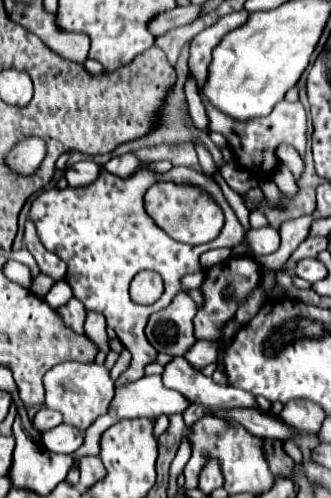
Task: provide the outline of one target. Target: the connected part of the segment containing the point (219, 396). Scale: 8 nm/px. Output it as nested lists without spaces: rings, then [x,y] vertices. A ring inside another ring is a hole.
[[[182,356],[172,358],[172,360],[164,366],[162,380],[164,380],[164,386],[178,390],[180,394],[184,394],[184,396],[192,402],[192,406],[182,414],[184,422],[186,422],[186,430],[192,428],[192,424],[194,424],[196,420],[200,420],[200,418],[204,416],[204,412],[208,412],[208,410],[220,410],[220,408],[256,408],[256,402],[254,402],[254,396],[252,396],[251,393],[242,389],[226,388],[226,386],[222,386],[222,384],[216,384],[212,378],[204,376],[202,372],[192,370],[190,364],[184,362]]]

